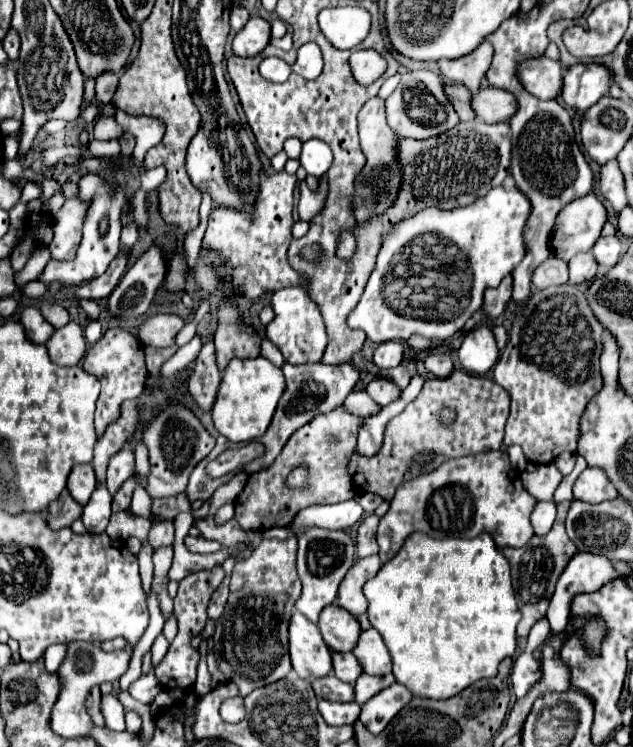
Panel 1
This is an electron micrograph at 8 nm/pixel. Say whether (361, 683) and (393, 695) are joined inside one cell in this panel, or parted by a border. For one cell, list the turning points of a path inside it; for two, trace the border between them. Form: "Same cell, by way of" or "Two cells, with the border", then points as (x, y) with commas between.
Two cells, with the border (362, 705), (396, 682)

